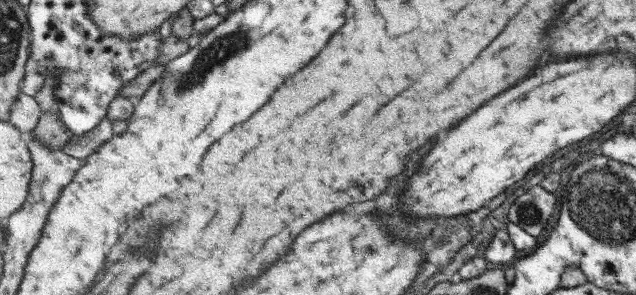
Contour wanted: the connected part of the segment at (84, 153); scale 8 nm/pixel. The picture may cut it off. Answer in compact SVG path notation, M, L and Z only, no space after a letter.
M105 117L95 129L89 133L78 135L67 145L63 145L61 152L85 161L97 148L101 147L113 135L112 122Z

